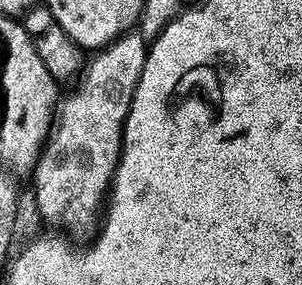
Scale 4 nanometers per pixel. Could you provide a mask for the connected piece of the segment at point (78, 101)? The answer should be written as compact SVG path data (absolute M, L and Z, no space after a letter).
M129 31L116 38L111 45L105 45L87 62L76 90L58 105L58 116L54 128L34 166L36 173L36 205L40 209L56 209L60 225L72 233L88 233L98 225L95 213L101 212L109 192L112 179L116 175L116 165L120 162L120 151L124 140L124 120L132 106L138 83L142 79L144 64L148 58L146 41Z

